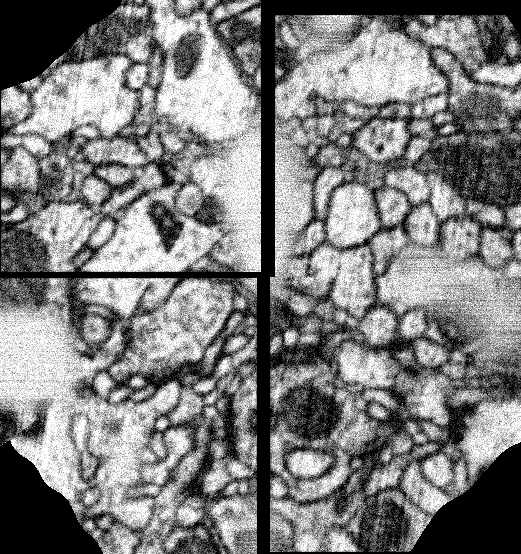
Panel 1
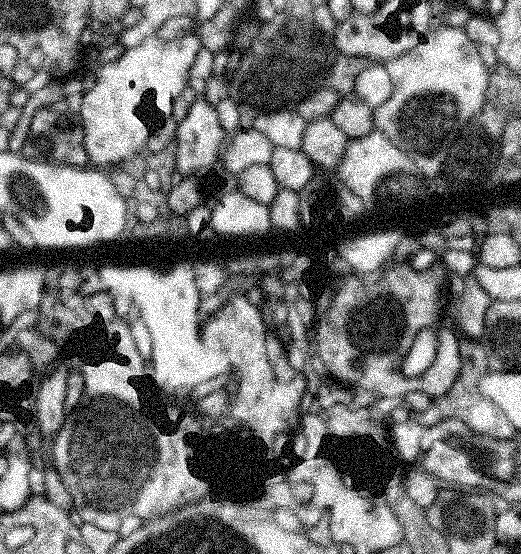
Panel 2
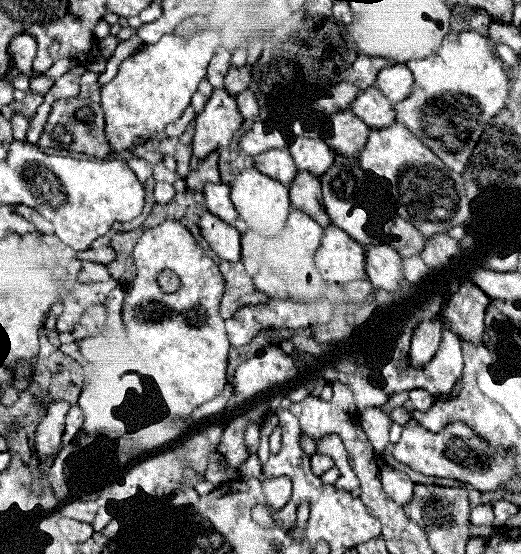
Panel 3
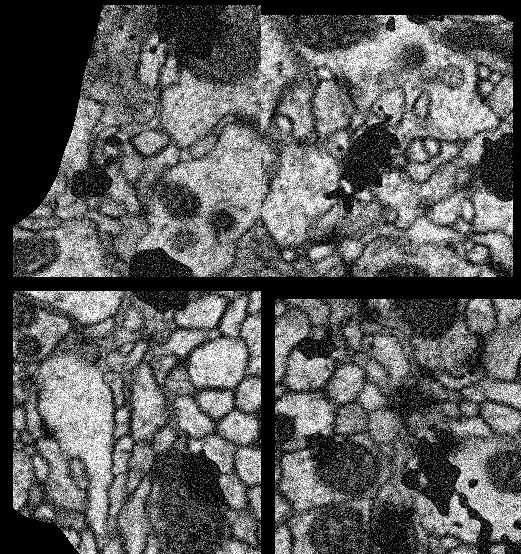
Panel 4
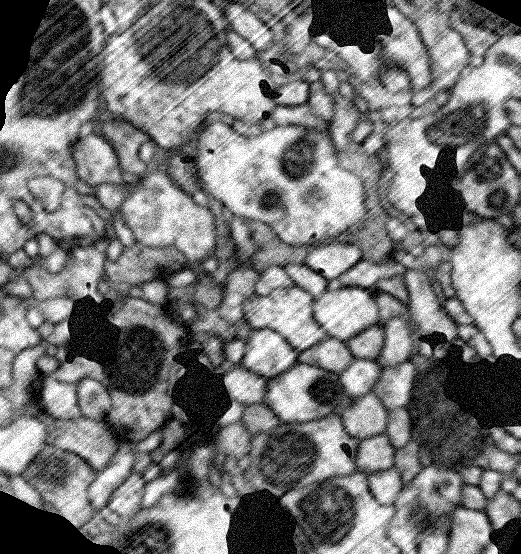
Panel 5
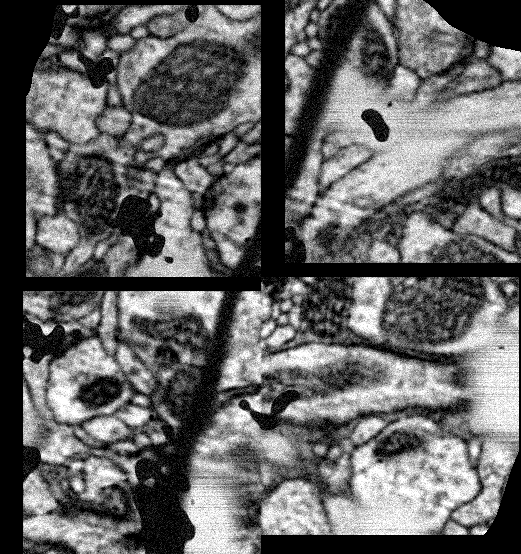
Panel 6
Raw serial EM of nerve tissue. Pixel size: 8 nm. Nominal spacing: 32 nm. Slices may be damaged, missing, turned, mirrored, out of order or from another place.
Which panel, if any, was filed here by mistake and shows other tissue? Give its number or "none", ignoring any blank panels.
6

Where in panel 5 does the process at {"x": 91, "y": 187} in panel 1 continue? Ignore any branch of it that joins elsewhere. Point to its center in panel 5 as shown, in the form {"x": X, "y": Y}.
{"x": 295, "y": 94}

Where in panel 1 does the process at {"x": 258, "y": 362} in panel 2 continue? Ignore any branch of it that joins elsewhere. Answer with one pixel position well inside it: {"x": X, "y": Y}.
{"x": 161, "y": 344}

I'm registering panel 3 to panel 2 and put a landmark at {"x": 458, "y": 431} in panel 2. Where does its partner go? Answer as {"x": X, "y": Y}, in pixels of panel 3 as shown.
{"x": 462, "y": 432}

